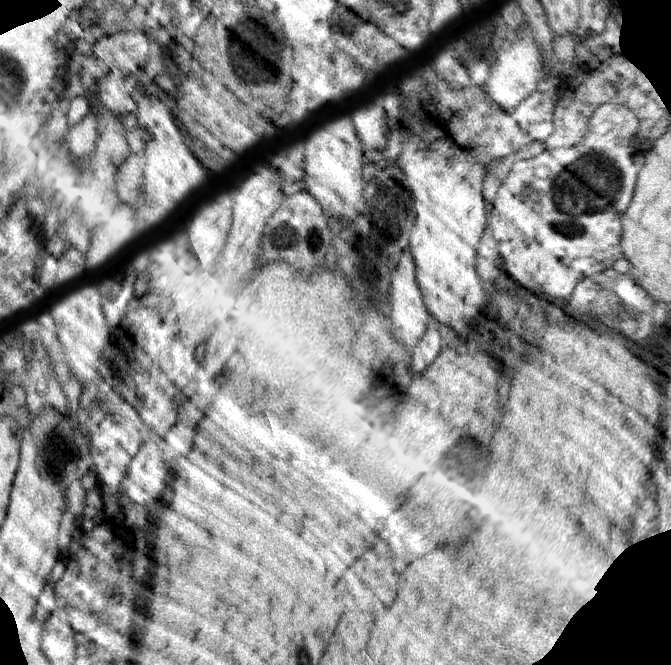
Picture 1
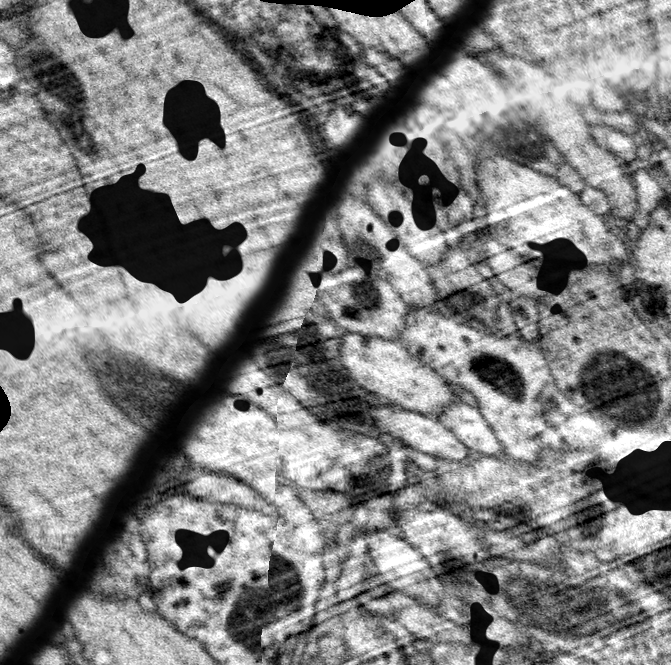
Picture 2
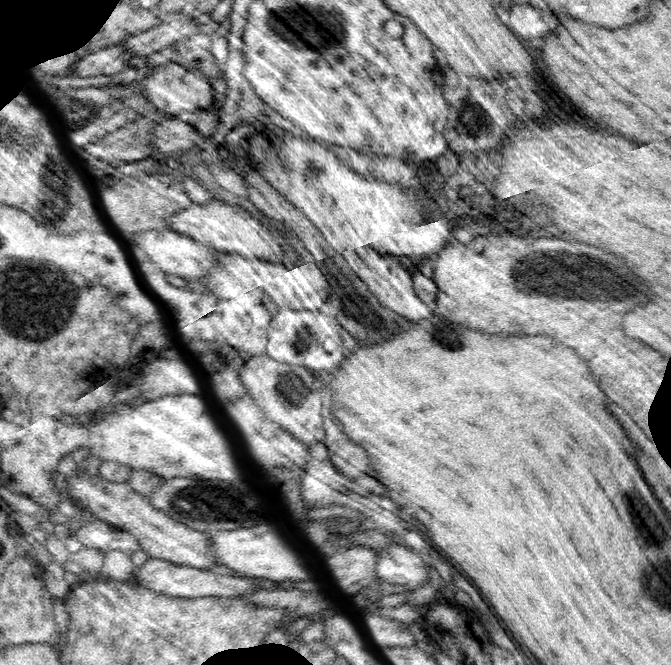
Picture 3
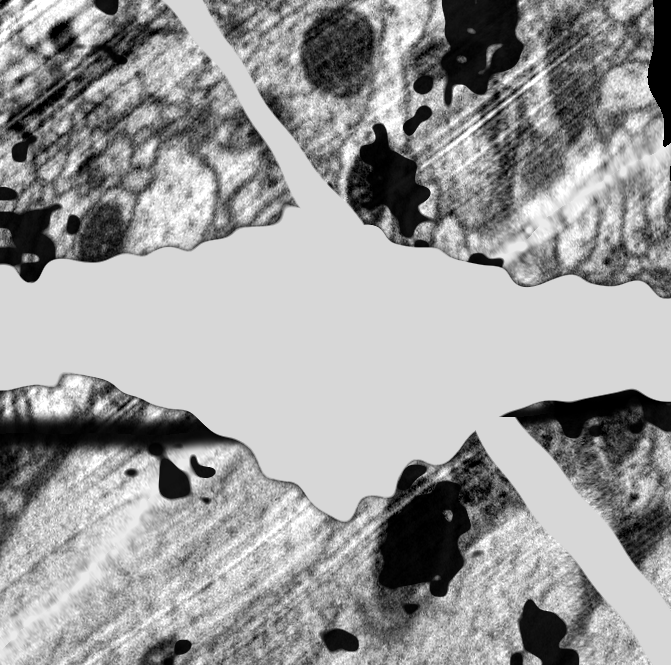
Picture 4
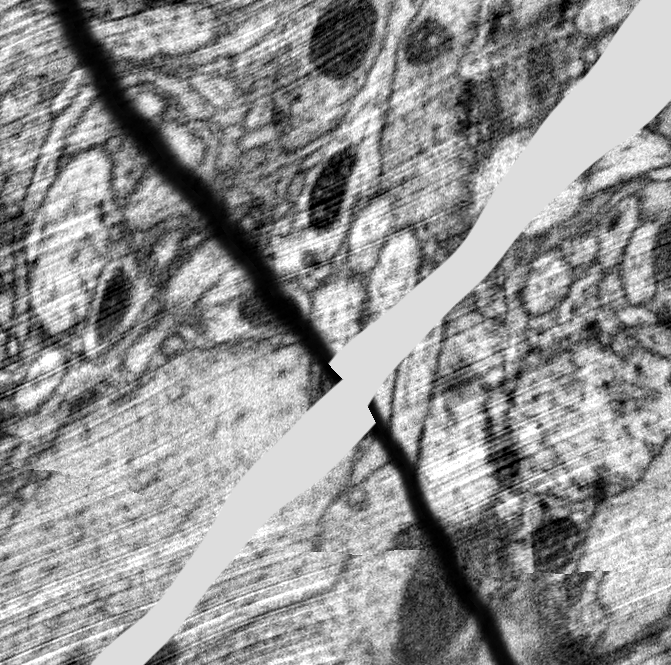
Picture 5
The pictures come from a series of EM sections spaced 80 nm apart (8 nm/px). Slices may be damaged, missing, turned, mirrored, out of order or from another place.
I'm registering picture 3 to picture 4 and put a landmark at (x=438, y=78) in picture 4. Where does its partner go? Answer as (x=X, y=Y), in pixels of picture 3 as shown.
(x=73, y=202)

